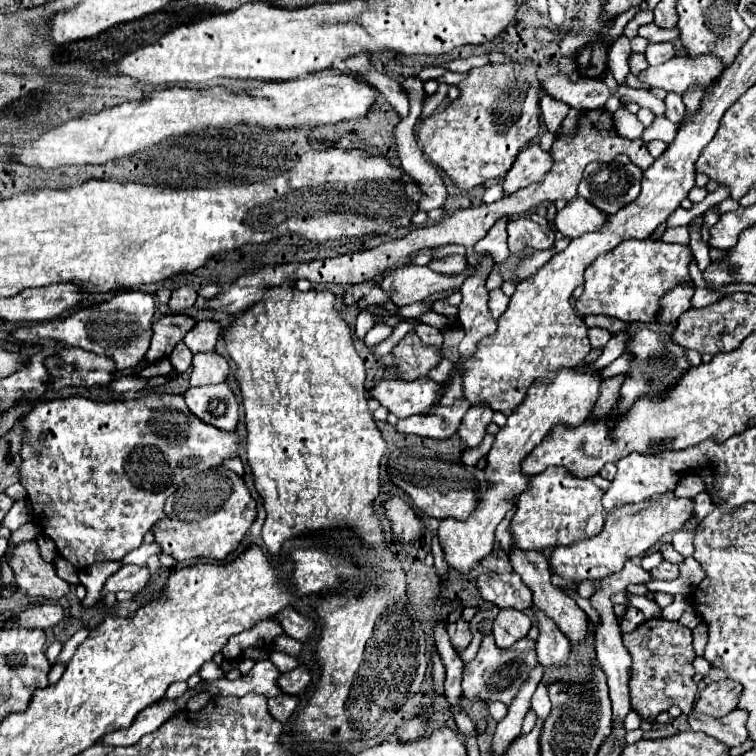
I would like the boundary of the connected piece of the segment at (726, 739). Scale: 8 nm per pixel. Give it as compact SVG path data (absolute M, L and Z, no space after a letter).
M734 709L730 715L714 719L708 715L700 715L696 711L688 713L688 723L692 731L702 731L722 743L726 743L728 747L736 747L740 743L746 741L748 737L748 729L746 729L746 711Z

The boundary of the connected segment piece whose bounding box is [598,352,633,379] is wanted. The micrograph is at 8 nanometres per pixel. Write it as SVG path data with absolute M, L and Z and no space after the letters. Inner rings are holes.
M623 353L609 366L604 367L604 369L600 369L600 371L598 371L598 377L600 377L600 379L608 379L610 377L625 373L630 368L632 359L633 357L630 353Z

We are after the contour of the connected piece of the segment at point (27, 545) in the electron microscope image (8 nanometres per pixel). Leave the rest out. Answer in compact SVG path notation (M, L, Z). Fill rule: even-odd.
M22 541L6 551L6 563L12 567L16 585L30 597L44 597L58 601L70 585L56 575L54 565L40 557L36 541Z

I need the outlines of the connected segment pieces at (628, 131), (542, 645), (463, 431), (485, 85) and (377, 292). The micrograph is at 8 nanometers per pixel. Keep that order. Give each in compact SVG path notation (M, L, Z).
M620 101L620 107L614 113L614 121L616 121L616 129L622 137L626 139L640 139L644 133L644 125L638 121L636 115L632 115L626 109L626 103Z
M532 605L532 611L538 619L538 629L540 629L540 635L536 639L538 661L544 667L564 665L568 659L568 653L570 653L570 645L568 645L566 635L560 633L556 629L556 623L552 623L552 619L546 619L546 615L536 605Z
M474 405L462 419L458 429L460 439L470 447L478 447L486 435L486 427L492 423L492 409L488 405Z
M498 63L498 65L484 65L478 69L472 69L466 79L458 85L460 95L444 109L436 111L428 119L422 121L416 139L422 147L426 159L434 163L438 169L442 169L458 189L468 191L476 185L484 185L490 179L504 177L516 155L530 145L530 141L538 135L540 129L540 81L536 77L536 67L532 63Z
M374 286L369 294L357 303L358 311L362 311L368 304L381 306L388 301L389 299L386 291L380 289L378 286Z

